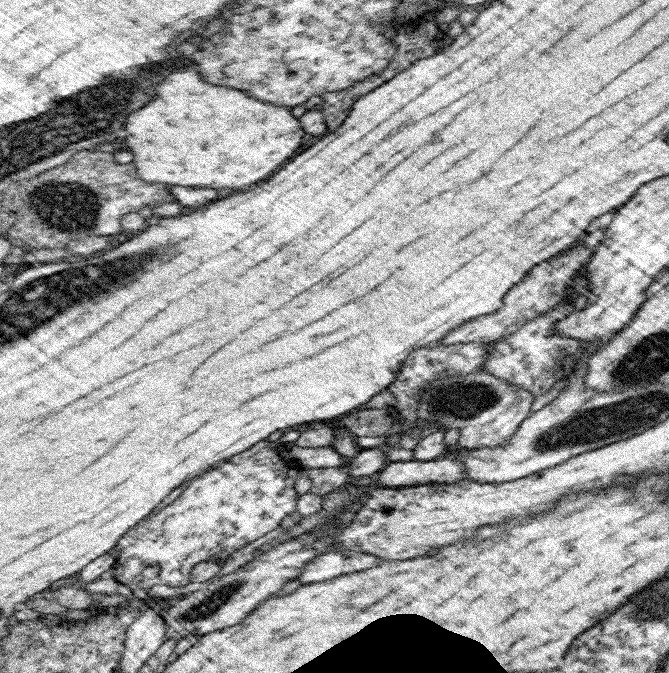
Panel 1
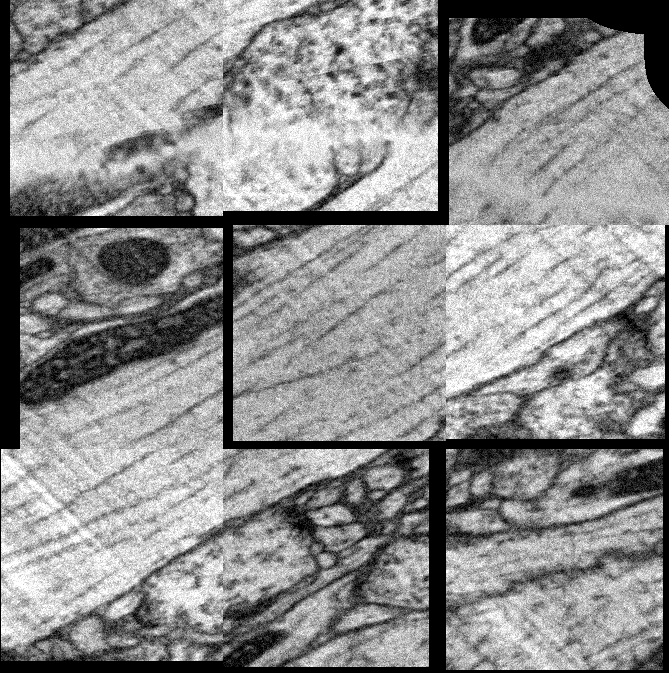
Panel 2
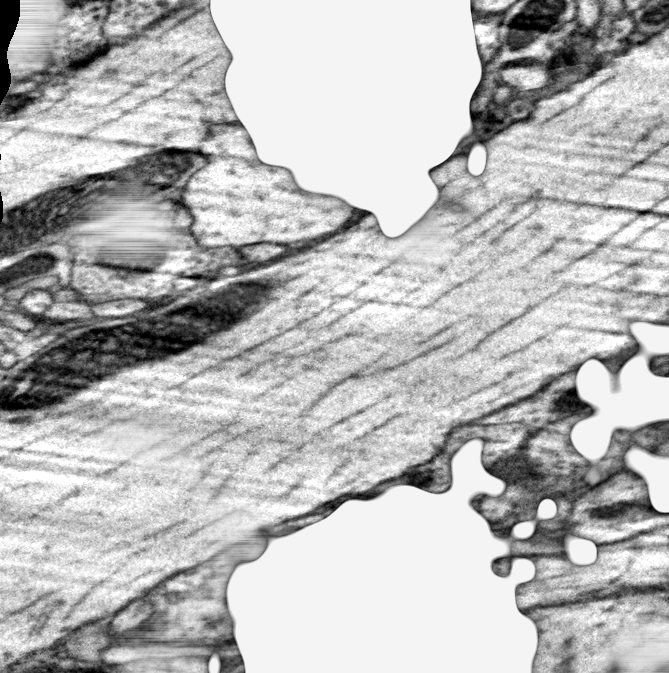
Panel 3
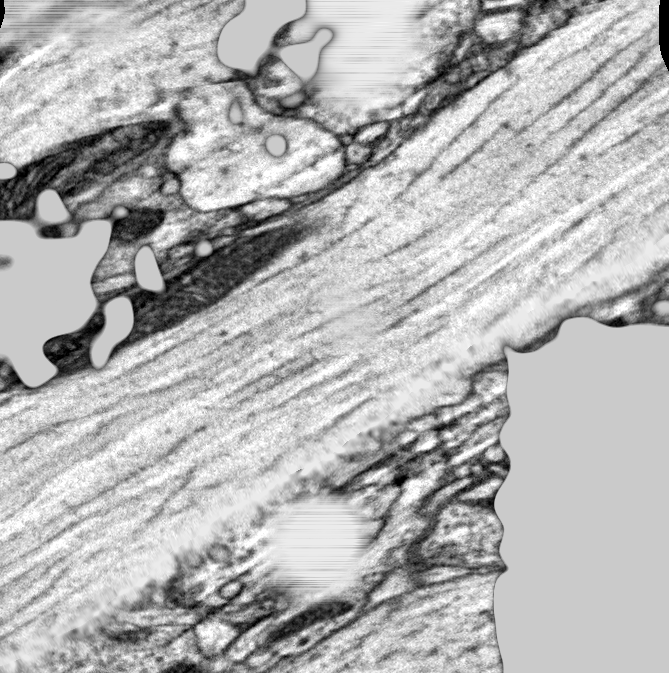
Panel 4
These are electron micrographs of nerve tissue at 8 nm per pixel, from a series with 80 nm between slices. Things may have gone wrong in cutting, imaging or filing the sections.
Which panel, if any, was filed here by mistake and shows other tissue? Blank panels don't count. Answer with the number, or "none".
none

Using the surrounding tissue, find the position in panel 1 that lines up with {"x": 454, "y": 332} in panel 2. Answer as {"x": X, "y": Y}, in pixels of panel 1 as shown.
{"x": 409, "y": 283}

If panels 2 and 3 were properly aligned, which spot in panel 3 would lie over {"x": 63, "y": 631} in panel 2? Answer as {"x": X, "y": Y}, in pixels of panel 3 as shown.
{"x": 60, "y": 647}

